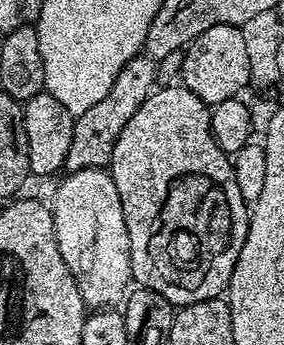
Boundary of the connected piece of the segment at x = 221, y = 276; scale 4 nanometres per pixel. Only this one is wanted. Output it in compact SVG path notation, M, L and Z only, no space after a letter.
M183 85L161 86L142 101L134 117L118 133L118 145L114 145L110 164L130 237L132 279L141 287L162 293L177 308L219 299L227 292L248 232L250 207L247 202L244 204L244 191L236 180L233 160L212 135L211 115L209 104L190 93L190 89Z

